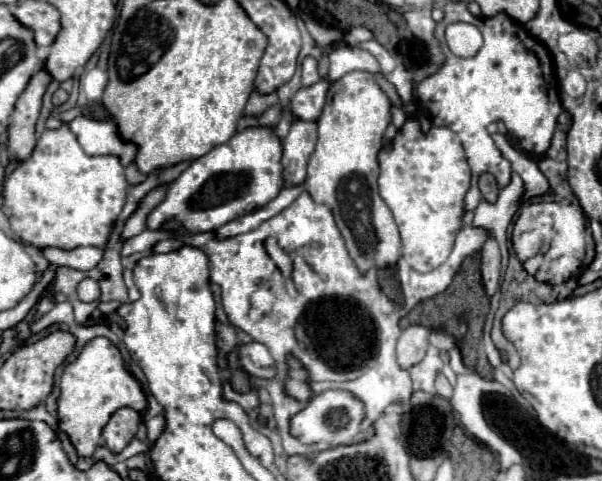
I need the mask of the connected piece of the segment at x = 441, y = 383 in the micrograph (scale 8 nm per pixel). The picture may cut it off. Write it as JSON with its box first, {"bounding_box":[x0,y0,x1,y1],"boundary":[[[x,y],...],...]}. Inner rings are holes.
{"bounding_box":[435,372,453,398],"boundary":[[[439,372],[437,378],[435,378],[435,390],[437,390],[437,394],[443,396],[443,398],[451,398],[451,396],[453,396],[453,386],[449,384],[449,380],[447,380],[441,372]]]}

